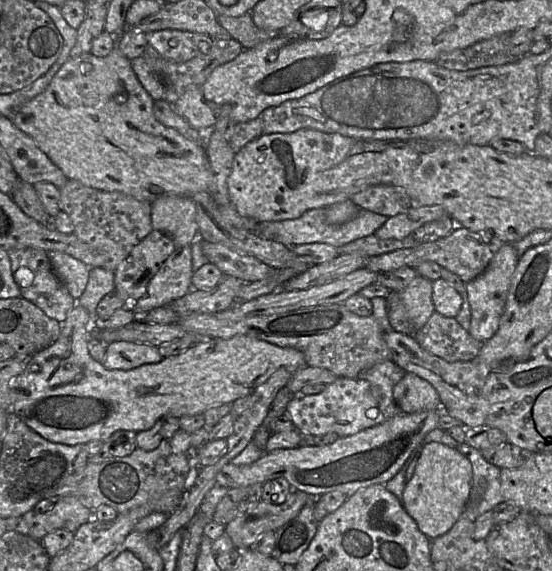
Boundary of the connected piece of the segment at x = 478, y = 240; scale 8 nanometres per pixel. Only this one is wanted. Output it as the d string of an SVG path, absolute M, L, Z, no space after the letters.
M456 225L445 237L427 239L416 247L371 257L365 267L370 271L380 273L404 266L415 268L422 262L434 261L443 268L452 271L467 283L478 277L488 267L490 261L503 244L504 242L490 231L472 231Z

